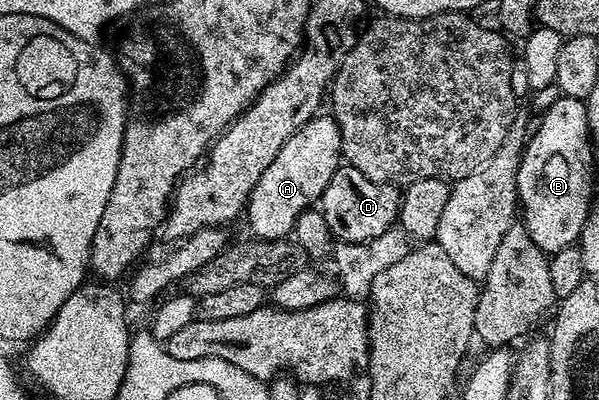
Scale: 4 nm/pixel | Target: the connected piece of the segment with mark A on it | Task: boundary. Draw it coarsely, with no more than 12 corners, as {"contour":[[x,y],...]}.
{"contour":[[317,113],[258,177],[257,240],[288,239],[341,165],[340,130]]}

